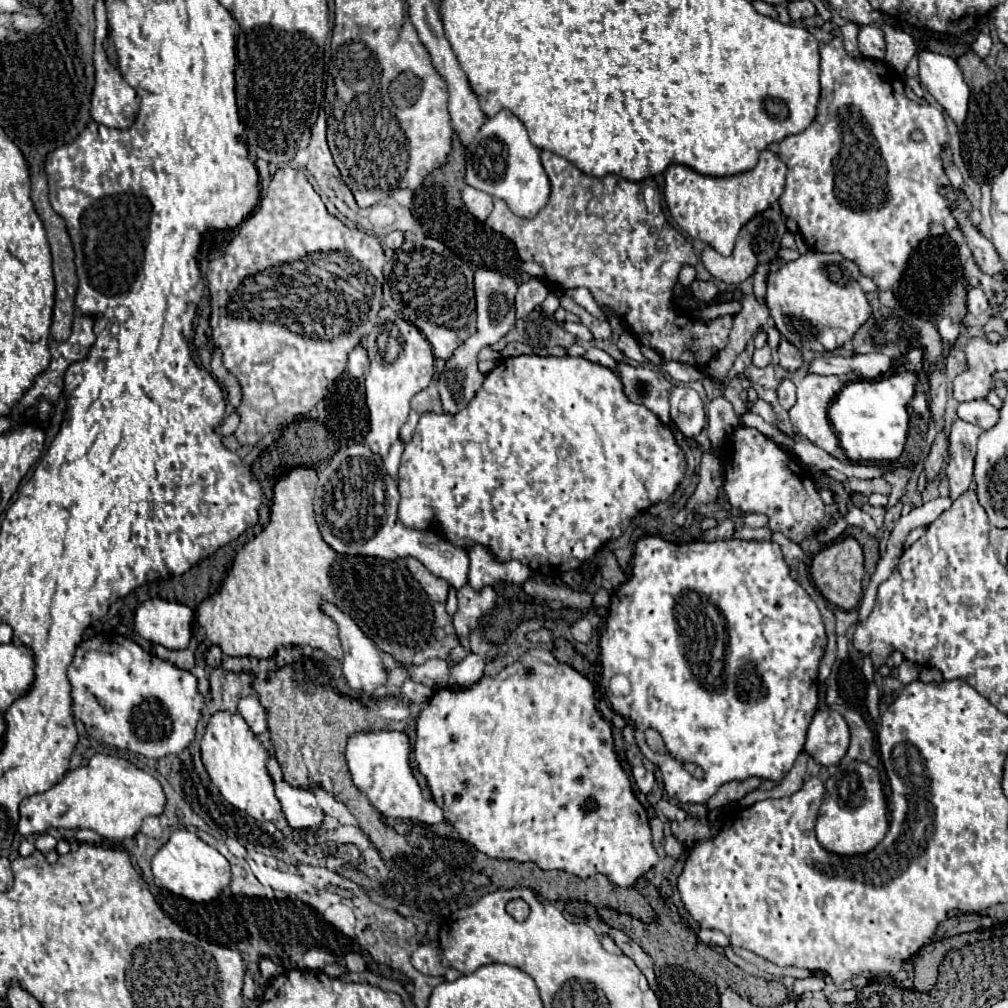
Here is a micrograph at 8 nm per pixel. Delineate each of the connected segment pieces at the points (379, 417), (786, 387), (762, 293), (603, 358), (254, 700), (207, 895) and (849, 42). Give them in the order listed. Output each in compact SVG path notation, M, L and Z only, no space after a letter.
M383 307L379 323L369 337L363 339L371 367L365 375L365 403L369 407L369 431L365 443L373 453L385 457L389 447L399 439L399 431L409 415L409 401L425 389L433 379L433 349L425 335L409 321L401 321L395 311Z
M783 379L777 387L777 397L783 409L791 409L795 405L795 383L791 379Z
M769 262L759 264L753 275L753 293L759 302L765 302L766 296L766 274L768 272Z
M591 347L591 349L585 353L585 357L587 357L589 361L599 363L599 365L605 365L605 367L609 367L609 369L615 369L615 367L617 367L615 359L613 359L611 355L607 355L607 353L605 353L603 349L599 349L599 347Z
M251 695L251 697L241 699L241 701L239 701L239 713L241 713L241 717L249 723L251 731L253 731L255 735L267 731L267 715L265 715L265 709L263 709L259 697Z
M177 829L171 833L169 841L155 853L151 861L151 869L161 887L195 903L215 901L219 893L225 891L231 883L229 861L217 849L209 847L205 841L201 841L195 833L187 829Z
M847 23L841 27L841 33L843 33L843 43L845 43L845 51L855 57L855 59L861 59L863 55L859 53L857 49L857 33L859 33L859 25L857 23Z

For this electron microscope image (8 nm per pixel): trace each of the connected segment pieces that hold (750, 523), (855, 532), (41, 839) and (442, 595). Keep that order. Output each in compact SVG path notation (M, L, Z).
M747 513L747 515L741 515L741 519L743 519L745 527L765 527L767 525L767 517L765 515Z
M849 527L845 531L845 535L855 537L861 543L861 547L863 547L863 555L865 555L865 579L863 579L863 585L867 585L867 581L873 575L875 565L879 561L879 543L877 543L877 539L873 535L869 535L867 531L857 529L857 527Z
M43 833L43 835L39 835L39 837L35 839L35 847L37 847L37 851L41 851L43 855L49 853L51 849L55 849L55 845L57 845L57 839L51 837L51 835L47 835L47 833Z
M407 557L405 561L407 561L407 569L409 569L409 571L411 571L411 575L419 581L419 585L425 589L425 593L427 593L433 601L445 603L445 601L447 601L449 585L447 585L443 579L439 579L439 577L431 575L431 573L423 567L423 563L419 563L417 559Z

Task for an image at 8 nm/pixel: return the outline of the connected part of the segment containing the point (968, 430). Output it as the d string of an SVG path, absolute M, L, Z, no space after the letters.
M959 418L949 431L949 461L947 461L947 479L949 479L949 497L957 499L963 491L969 489L973 481L973 461L977 451L977 439L983 433L981 427L965 423Z

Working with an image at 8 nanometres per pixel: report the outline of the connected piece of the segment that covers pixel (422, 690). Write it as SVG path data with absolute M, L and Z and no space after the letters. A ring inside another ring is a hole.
M407 679L403 683L403 687L401 687L401 693L403 693L403 697L409 703L421 703L421 701L425 701L425 699L429 699L433 695L433 689L431 687L425 687L421 683L415 683L411 679Z

